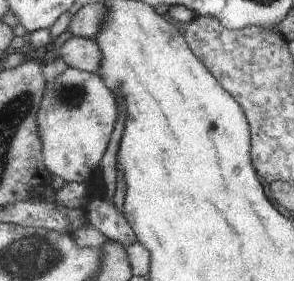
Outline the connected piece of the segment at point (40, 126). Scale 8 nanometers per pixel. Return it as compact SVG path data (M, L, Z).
M66 68L51 83L48 84L46 81L44 97L41 99L40 110L37 111L37 132L41 135L43 163L47 173L51 177L60 178L63 182L83 183L89 193L89 201L85 203L83 208L88 225L102 233L109 241L127 247L137 243L135 235L129 228L123 213L119 213L111 201L104 199L102 171L100 169L100 158L105 153L117 119L116 105L116 97L105 87L97 75L74 68Z

